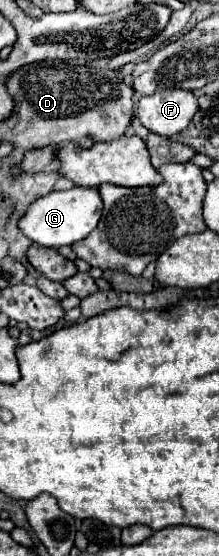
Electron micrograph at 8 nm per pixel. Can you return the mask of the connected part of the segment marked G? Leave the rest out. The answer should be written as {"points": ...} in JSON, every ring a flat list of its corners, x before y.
{"points":[[73,186,71,190,51,192,33,202,27,214,19,220,19,228,31,242,47,248,59,248,83,240,93,228,97,228,101,212,103,212,103,200,97,188]]}

